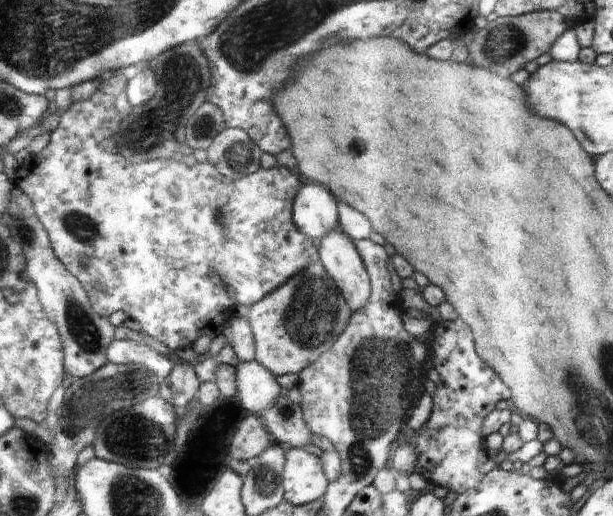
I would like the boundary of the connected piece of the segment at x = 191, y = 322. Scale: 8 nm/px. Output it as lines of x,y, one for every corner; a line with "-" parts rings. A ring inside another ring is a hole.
120,71
106,76
95,96
89,100
81,100
77,104
73,103
65,112
61,126
52,134
51,144
40,153
31,154
28,164
33,163
34,166
27,176
16,180
17,186
33,199
36,212
40,214
40,219
49,231
57,256
81,280
99,314
109,317
123,310
128,314
131,324
142,327
145,332
172,351
191,348
201,336
210,336
213,339
224,334
227,324
236,316
238,307
255,305
256,302
263,300
267,294
283,286
289,278
304,271
313,262
319,261
320,254
313,245
312,238
302,232
292,218
293,203
297,193
300,192
302,183
287,167
277,165
270,169
263,169
260,166
257,172
253,172
244,179
233,180
225,176
209,160
198,162
187,158
181,162
171,159
157,160
157,162
146,161
145,164
129,162
120,152
117,135
120,134
125,118
133,114
135,110
128,95
130,74
131,72
-
85,258
89,258
89,264
83,262
-
213,275
219,277
219,283
213,282
211,279

